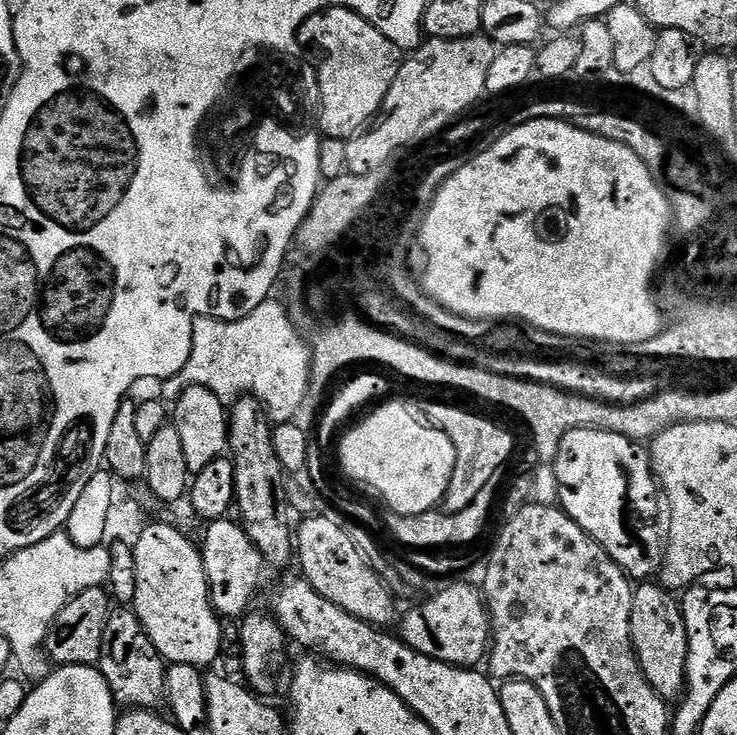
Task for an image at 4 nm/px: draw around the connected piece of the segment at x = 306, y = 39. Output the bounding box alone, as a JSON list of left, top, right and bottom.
[300,7,403,140]

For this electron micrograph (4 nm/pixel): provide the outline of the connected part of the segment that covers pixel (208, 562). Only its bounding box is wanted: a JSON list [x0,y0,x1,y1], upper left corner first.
[202,518,266,618]

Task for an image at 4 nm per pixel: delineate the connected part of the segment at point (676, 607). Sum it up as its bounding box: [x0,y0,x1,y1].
[630,582,688,702]

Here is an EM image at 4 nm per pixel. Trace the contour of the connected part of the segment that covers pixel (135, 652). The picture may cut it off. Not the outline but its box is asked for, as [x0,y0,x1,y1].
[99,607,166,710]

